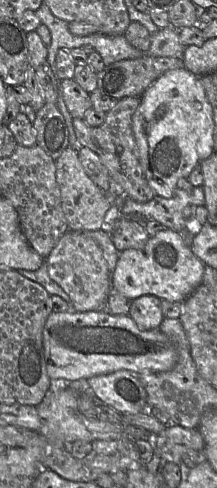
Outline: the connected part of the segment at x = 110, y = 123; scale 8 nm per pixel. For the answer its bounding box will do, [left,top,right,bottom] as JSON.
[73,97,156,202]

